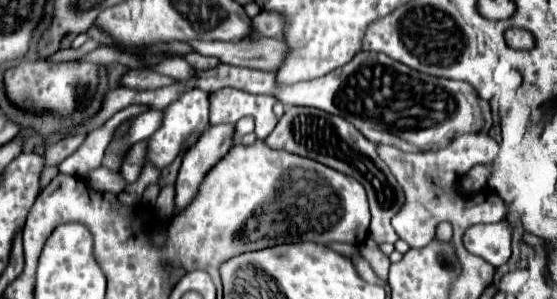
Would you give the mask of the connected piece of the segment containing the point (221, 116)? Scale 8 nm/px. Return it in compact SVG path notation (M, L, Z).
M225 87L210 93L210 121L218 123L236 123L244 115L252 115L256 121L256 137L266 139L278 119L272 113L272 105L276 103L270 95L252 95L238 89Z

